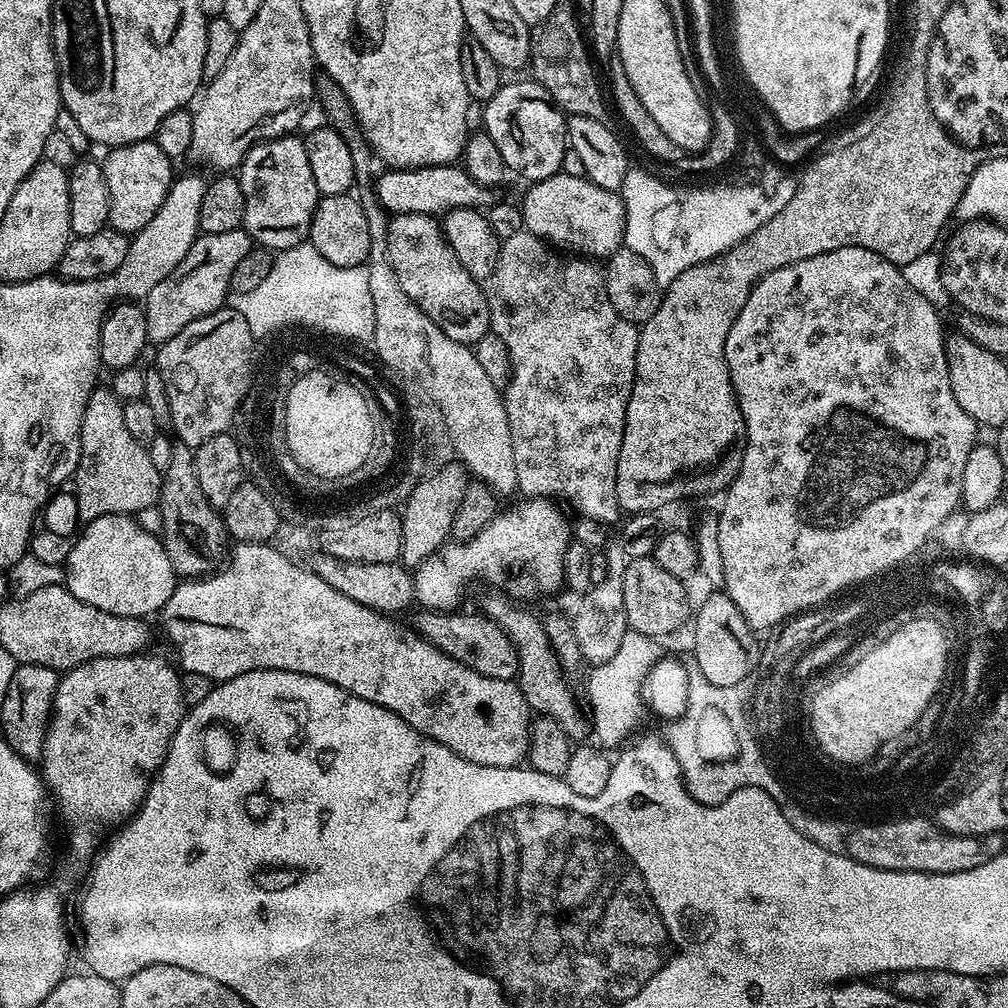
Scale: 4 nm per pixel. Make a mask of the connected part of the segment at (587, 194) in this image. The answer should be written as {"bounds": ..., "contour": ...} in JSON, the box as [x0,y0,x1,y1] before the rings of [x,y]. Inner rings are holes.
{"bounds":[522,174,624,258],"contour":[[[557,174],[545,180],[535,181],[532,188],[522,199],[524,226],[527,231],[539,236],[541,240],[557,249],[573,248],[573,253],[588,258],[607,258],[622,247],[624,242],[624,201],[619,191],[611,192],[584,176],[566,176]]]}

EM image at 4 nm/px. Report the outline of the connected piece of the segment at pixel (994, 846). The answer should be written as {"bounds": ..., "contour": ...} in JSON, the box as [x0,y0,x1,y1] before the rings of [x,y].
{"bounds":[847,815,1006,874],"contour":[[[923,815],[912,816],[908,820],[888,822],[887,828],[864,828],[864,832],[856,832],[856,836],[852,836],[852,850],[847,855],[859,864],[878,870],[950,874],[951,872],[978,870],[978,866],[986,866],[986,862],[998,858],[1006,851],[1006,844],[1000,832],[987,832],[983,836],[952,836],[931,819],[928,819],[929,821],[924,819]]]}

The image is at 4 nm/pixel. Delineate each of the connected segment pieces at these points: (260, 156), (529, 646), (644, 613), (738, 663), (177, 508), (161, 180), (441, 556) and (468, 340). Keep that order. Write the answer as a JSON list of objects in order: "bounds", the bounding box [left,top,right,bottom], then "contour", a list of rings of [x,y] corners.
[{"bounds":[238,135,321,254],"contour":[[[299,135],[255,144],[240,163],[238,179],[246,198],[243,229],[259,247],[279,254],[309,239],[308,231],[321,195],[318,186],[314,186],[310,158],[306,158],[306,146]]]},{"bounds":[482,592,590,742],"contour":[[[492,592],[485,598],[482,612],[483,615],[489,616],[500,629],[507,632],[510,642],[516,648],[520,663],[518,683],[529,709],[533,713],[554,718],[554,722],[558,722],[558,726],[562,726],[562,730],[566,730],[569,740],[573,742],[587,741],[590,736],[589,717],[582,704],[582,709],[580,709],[580,704],[576,701],[571,686],[568,685],[569,677],[558,662],[556,651],[552,649],[552,643],[546,634],[541,617],[527,612],[522,605],[515,604],[515,602],[520,602],[512,600],[507,600],[500,592]]]},{"bounds":[623,557,692,640],"contour":[[[651,557],[631,560],[625,565],[623,601],[626,607],[629,629],[655,640],[678,631],[691,619],[692,605],[686,594],[687,585],[658,566]]]},{"bounds":[692,591,760,689],"contour":[[[723,591],[708,596],[694,612],[694,623],[696,629],[692,632],[692,648],[696,651],[696,664],[699,675],[704,676],[708,685],[728,687],[735,689],[756,668],[756,659],[760,656],[760,648],[756,645],[754,629],[742,618],[742,610],[734,606],[734,602]]]},{"bounds":[158,444,228,579],"contour":[[[181,444],[175,447],[161,475],[158,501],[162,522],[160,534],[167,557],[170,558],[176,574],[187,579],[202,578],[213,571],[211,560],[223,559],[228,548],[228,545],[226,546],[227,528],[221,513],[202,493],[202,488],[198,483],[193,449]]]},{"bounds":[102,140,173,234],"contour":[[[139,140],[133,144],[122,144],[111,149],[112,152],[102,160],[106,186],[110,194],[110,214],[108,222],[111,228],[125,234],[141,232],[158,214],[162,202],[173,182],[173,161],[169,160],[152,140]]]},{"bounds":[412,498,574,612],"contour":[[[524,498],[509,512],[501,511],[474,538],[449,543],[436,555],[415,565],[412,578],[414,600],[421,609],[450,612],[461,607],[460,599],[471,580],[485,576],[500,580],[509,572],[517,597],[537,584],[544,592],[561,590],[564,584],[564,551],[574,536],[574,528],[564,517],[559,503],[548,498]]]},{"bounds":[386,214,490,345],"contour":[[[402,214],[393,215],[388,224],[388,244],[386,251],[388,261],[392,264],[394,274],[406,290],[406,294],[419,308],[428,315],[432,321],[440,327],[454,342],[475,345],[476,341],[481,340],[490,331],[490,321],[488,319],[488,297],[485,289],[468,273],[458,262],[454,250],[448,245],[448,239],[444,237],[444,230],[441,221],[435,216],[426,214]]]}]

